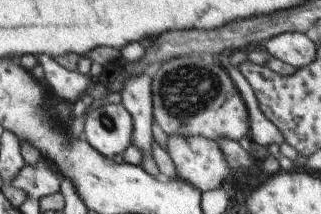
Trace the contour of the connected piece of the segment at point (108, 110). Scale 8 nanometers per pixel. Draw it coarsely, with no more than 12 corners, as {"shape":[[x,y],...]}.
{"shape":[[123,103],[86,119],[87,140],[102,154],[124,154],[135,121]]}

